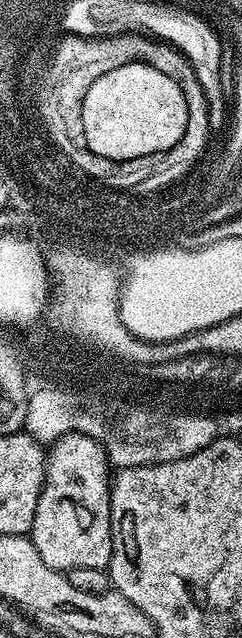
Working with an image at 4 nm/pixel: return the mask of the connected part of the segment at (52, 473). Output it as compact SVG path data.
M84 433L61 435L46 450L47 468L43 471L43 486L37 499L37 515L29 534L41 558L49 567L60 571L77 567L107 569L111 564L111 479L113 466L107 459L103 444Z

